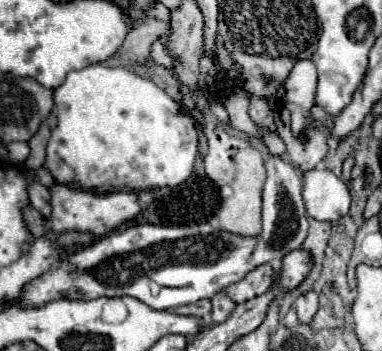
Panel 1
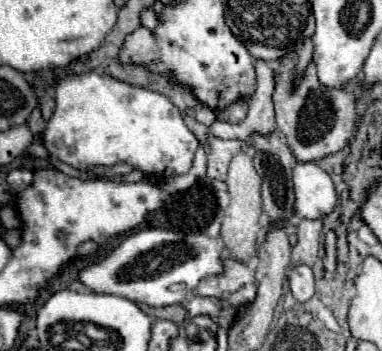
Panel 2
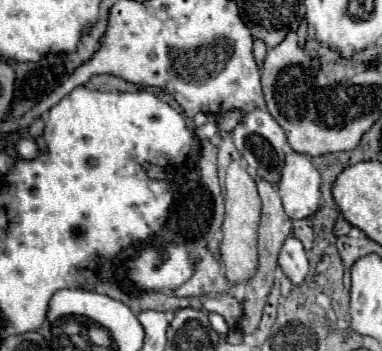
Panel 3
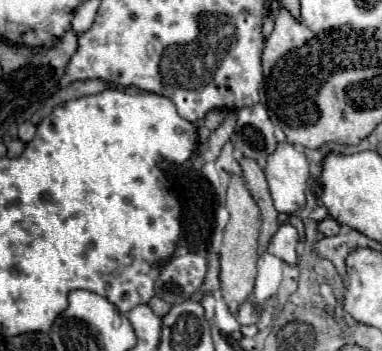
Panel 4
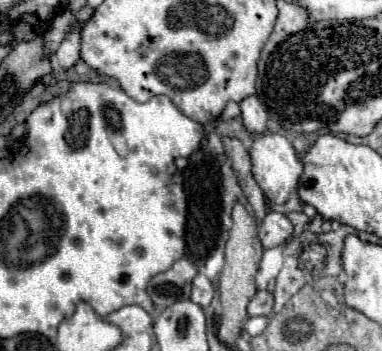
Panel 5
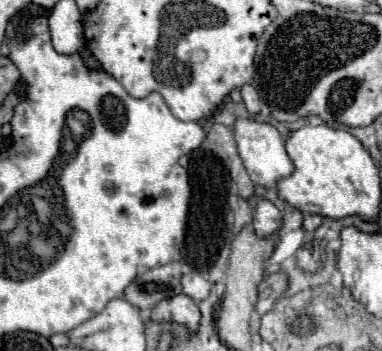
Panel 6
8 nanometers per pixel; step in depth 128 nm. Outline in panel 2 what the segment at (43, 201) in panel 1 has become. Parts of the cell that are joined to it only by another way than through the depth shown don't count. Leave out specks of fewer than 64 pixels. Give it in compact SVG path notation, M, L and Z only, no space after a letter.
M12 168L12 170L8 170L8 174L6 174L6 182L8 182L8 186L10 186L12 190L22 190L22 188L30 186L30 182L32 182L32 172L26 170L26 168Z

